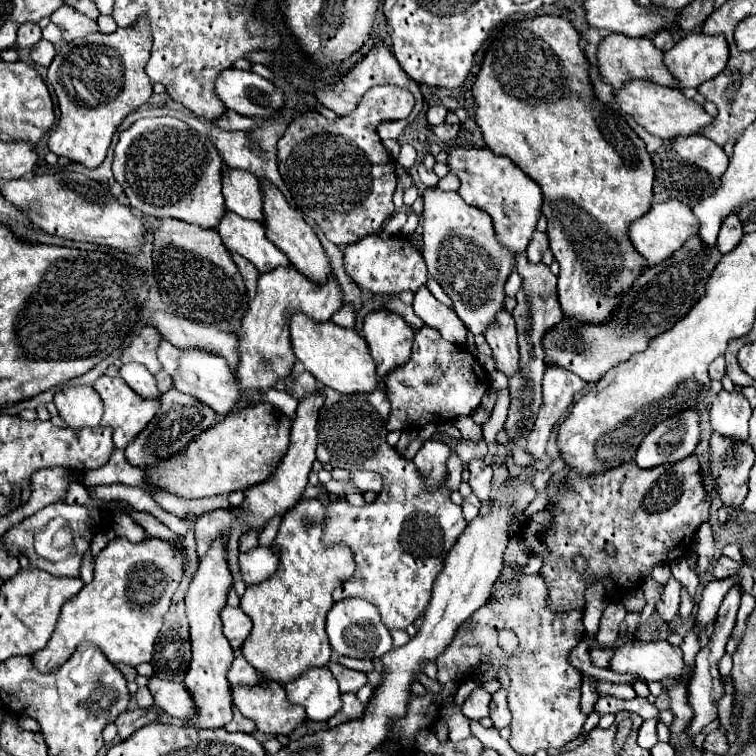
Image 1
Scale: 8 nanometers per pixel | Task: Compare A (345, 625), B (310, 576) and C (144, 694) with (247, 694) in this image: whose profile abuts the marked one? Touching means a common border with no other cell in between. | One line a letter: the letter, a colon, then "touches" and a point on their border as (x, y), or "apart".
A: apart
B: touches (274, 682)
C: apart

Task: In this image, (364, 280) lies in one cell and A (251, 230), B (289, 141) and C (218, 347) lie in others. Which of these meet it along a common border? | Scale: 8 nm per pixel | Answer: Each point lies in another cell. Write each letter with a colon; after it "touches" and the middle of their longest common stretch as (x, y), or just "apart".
A: apart
B: touches (358, 240)
C: apart

